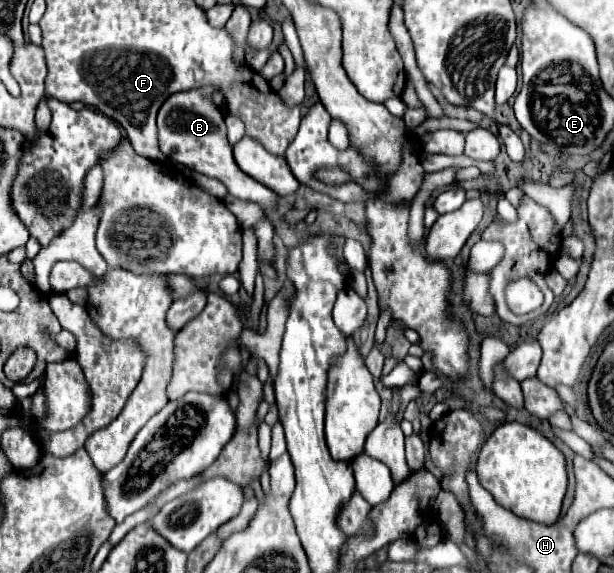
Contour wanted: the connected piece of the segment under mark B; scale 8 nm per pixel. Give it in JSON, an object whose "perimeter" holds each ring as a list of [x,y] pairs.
{"perimeter":[[[208,87],[192,89],[192,91],[184,91],[184,93],[174,93],[172,97],[168,97],[168,101],[164,101],[164,105],[158,111],[160,151],[170,161],[182,163],[206,177],[214,177],[214,179],[222,181],[232,197],[252,201],[262,209],[264,219],[260,219],[254,225],[254,233],[258,237],[258,249],[262,251],[262,257],[270,263],[272,253],[274,253],[274,245],[272,245],[274,223],[270,219],[270,213],[278,209],[278,195],[272,189],[268,189],[266,185],[262,185],[256,179],[252,179],[250,175],[246,175],[242,169],[238,169],[238,165],[232,157],[232,149],[226,139],[224,117],[220,113],[220,109],[210,103],[210,99],[208,99],[210,93],[214,93],[214,89],[208,89]]]}

